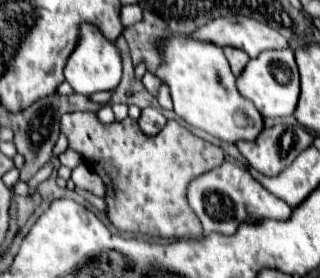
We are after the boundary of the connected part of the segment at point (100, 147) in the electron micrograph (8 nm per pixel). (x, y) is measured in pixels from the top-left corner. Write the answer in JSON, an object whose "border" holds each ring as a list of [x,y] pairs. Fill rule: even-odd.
{"border":[[[93,112],[65,114],[61,118],[61,132],[65,132],[65,136],[69,138],[69,148],[79,152],[85,164],[103,178],[107,204],[105,214],[115,228],[119,228],[121,232],[137,232],[161,238],[201,238],[201,222],[187,204],[187,182],[223,164],[225,158],[219,146],[197,138],[175,120],[167,120],[165,128],[159,134],[147,136],[131,118],[125,118],[123,122],[101,124]]]}

